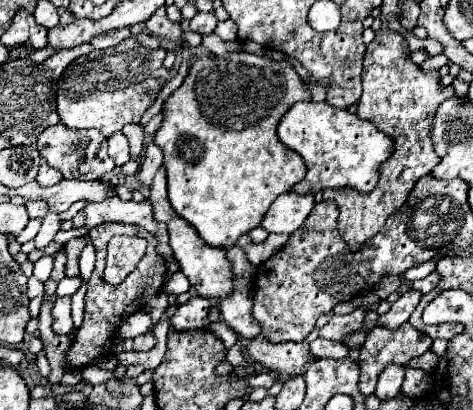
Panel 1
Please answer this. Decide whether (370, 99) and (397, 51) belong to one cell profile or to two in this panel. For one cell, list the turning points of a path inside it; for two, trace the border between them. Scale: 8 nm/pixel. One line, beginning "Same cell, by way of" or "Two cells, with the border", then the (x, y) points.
Same cell, by way of (378, 83)

